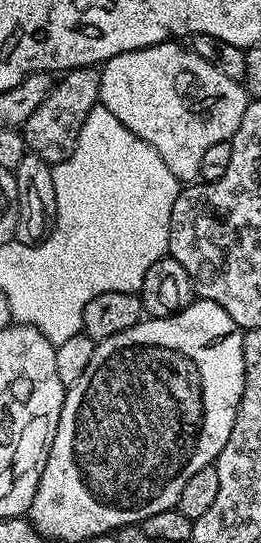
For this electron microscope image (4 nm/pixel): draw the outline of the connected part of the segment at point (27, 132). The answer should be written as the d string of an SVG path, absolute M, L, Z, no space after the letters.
M97 66L77 67L75 71L67 71L62 79L51 86L48 97L38 106L36 113L28 117L20 130L26 146L33 154L40 156L48 164L63 163L72 153L76 145L76 137L80 137L80 129L84 126L84 117L99 106L101 70Z

